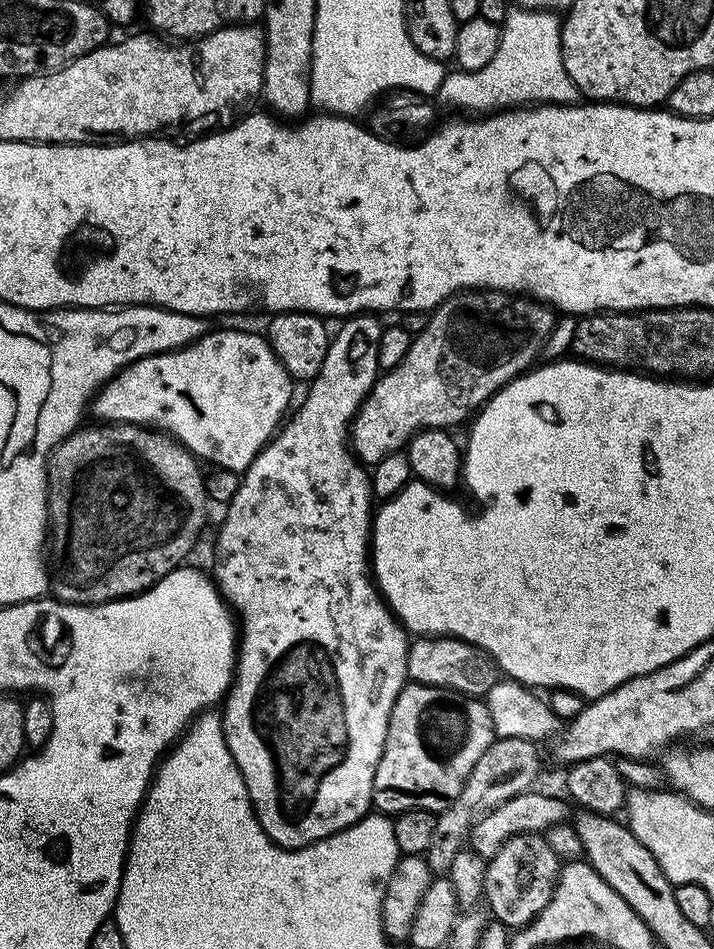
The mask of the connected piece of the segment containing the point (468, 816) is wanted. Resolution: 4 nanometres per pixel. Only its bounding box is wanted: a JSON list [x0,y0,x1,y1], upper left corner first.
[424,738,540,876]

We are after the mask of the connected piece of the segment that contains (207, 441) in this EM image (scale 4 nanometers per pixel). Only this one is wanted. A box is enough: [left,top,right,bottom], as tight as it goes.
[90,328,292,474]

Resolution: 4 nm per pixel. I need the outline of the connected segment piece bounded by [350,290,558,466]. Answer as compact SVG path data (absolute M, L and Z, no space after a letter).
M465 290L442 301L440 307L429 315L426 330L413 335L406 358L377 379L360 405L350 433L356 459L365 466L377 464L386 454L401 451L424 428L452 430L455 424L462 423L464 419L467 421L488 403L498 389L537 363L536 355L539 357L543 353L544 344L550 338L557 319L557 313L549 305L523 294L511 296L506 292Z

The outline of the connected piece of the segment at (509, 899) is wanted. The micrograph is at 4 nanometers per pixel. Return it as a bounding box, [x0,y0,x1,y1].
[484,832,562,930]

